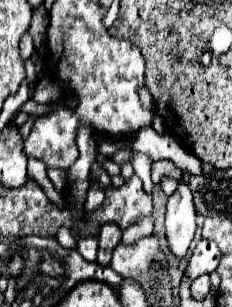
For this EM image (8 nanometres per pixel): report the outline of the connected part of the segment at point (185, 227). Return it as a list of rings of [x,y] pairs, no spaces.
[[[185,175],[185,181],[179,183],[175,195],[169,197],[167,219],[165,219],[167,247],[175,257],[187,255],[195,235],[195,227],[197,227],[197,213],[191,201],[191,189],[187,185],[187,175]]]

